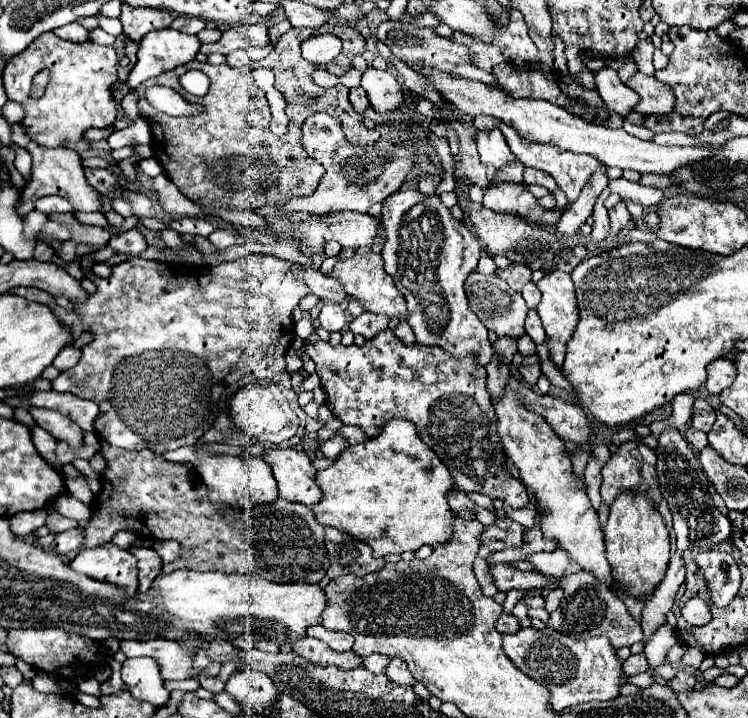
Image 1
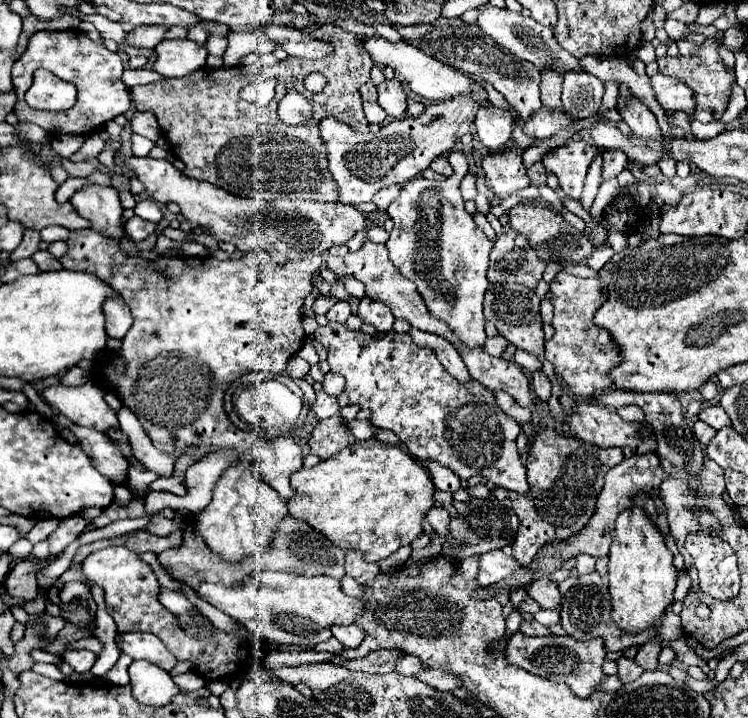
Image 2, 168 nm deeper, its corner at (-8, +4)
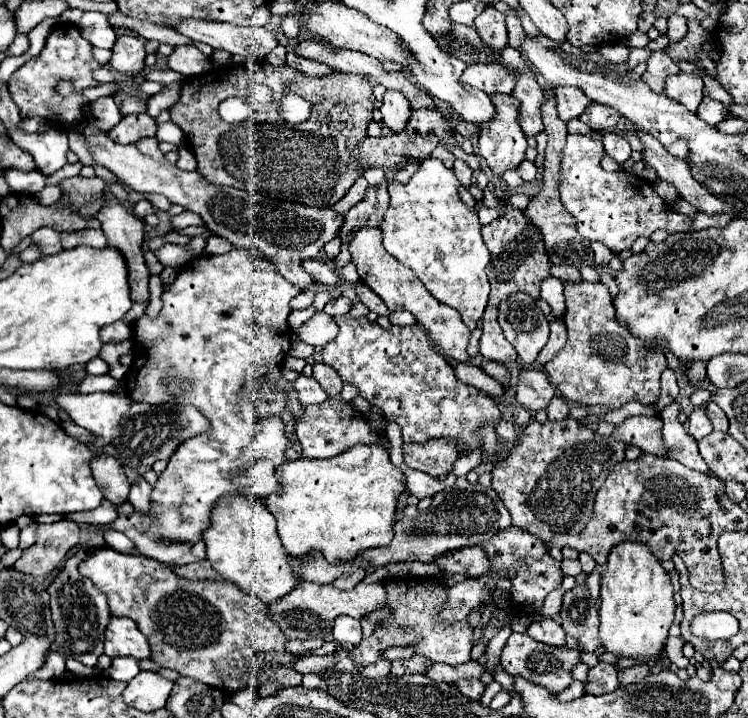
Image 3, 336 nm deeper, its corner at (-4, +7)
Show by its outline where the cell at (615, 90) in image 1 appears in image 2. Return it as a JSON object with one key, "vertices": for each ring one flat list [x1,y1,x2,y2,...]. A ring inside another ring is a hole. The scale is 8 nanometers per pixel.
{"vertices":[[636,95,626,97,624,103,616,105,616,109,622,115,622,119,630,125,634,135,638,135,642,139,662,141,662,133,660,133,660,127,658,127,654,113]]}

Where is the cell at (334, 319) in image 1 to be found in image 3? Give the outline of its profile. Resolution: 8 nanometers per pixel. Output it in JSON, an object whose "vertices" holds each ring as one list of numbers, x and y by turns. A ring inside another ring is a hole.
{"vertices":[[340,296,340,298,330,300,330,302,324,306,324,312,330,314,330,316,340,316,340,314,348,314,350,308,352,308,352,302,350,302,348,298]]}

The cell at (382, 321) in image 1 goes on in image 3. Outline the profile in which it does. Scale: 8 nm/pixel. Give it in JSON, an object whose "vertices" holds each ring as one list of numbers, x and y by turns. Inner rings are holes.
{"vertices":[[358,282,358,284,356,284,356,294,358,294,358,298,368,306,368,310,376,312,378,316,388,316,388,314,390,314,388,308,386,308,386,304,384,304,364,282]]}

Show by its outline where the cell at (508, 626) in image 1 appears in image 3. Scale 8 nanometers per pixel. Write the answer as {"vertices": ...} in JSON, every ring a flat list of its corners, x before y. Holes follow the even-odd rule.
{"vertices":[[542,620,528,626,528,636,532,636,538,642,550,644,550,646,566,646,566,634,562,626,554,620]]}

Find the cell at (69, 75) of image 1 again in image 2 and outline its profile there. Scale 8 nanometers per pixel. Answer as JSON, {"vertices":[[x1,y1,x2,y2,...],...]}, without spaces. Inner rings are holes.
{"vertices":[[38,31,28,39,28,45,20,59,12,67,12,83,14,93,18,97,14,113,20,121,36,123,48,135,60,137,60,135,88,135,94,133,100,125,116,119,118,115,124,115,130,109,130,91,120,81,124,71,124,63,120,53,106,49,104,45,94,43,88,39,82,31],[44,67,52,71,62,81,70,81,78,89,78,97,72,109,68,111,36,111,24,101,24,93,32,85,32,73,34,69]]}

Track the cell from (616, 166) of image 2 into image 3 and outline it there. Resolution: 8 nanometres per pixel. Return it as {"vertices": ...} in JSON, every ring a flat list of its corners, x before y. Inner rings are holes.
{"vertices":[[608,132,608,134,604,134,602,142,606,148,606,154,610,154,620,164,624,164,632,154,632,148,630,148,628,140,622,136,622,132]]}

